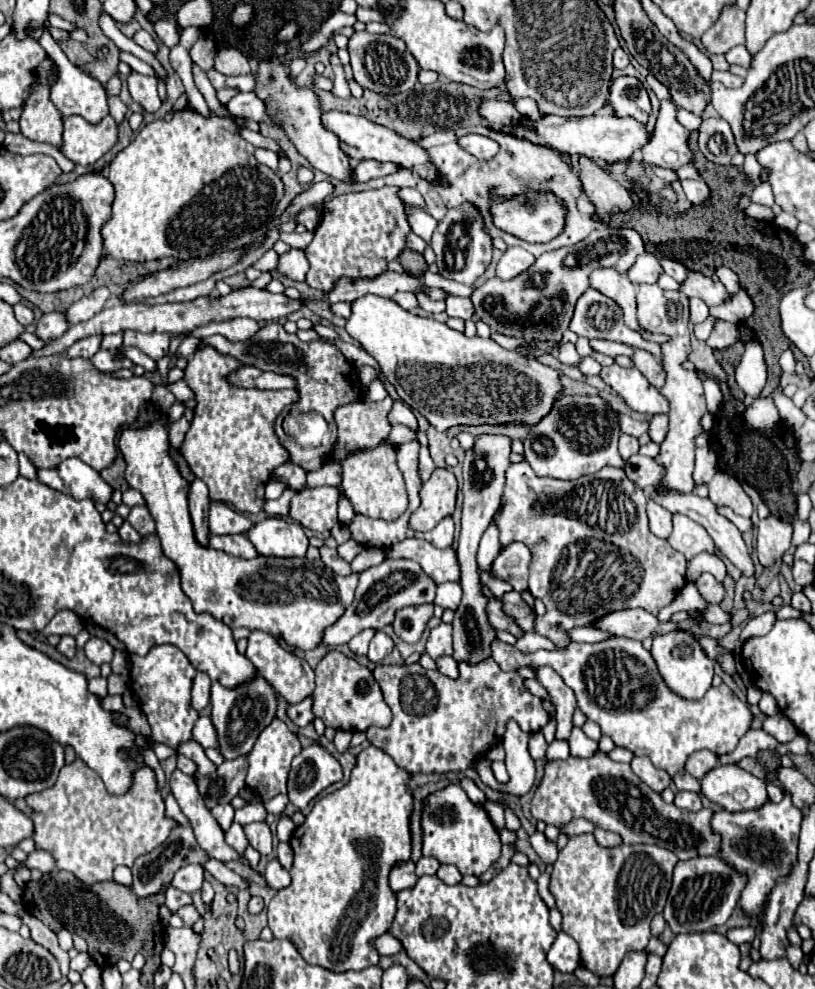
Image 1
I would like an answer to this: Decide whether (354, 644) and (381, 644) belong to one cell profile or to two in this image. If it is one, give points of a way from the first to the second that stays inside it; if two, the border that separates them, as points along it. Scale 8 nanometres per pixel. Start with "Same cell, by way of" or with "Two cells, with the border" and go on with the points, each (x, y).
Two cells, with the border (367, 656), (369, 644), (371, 643), (371, 640), (374, 638), (376, 630)

